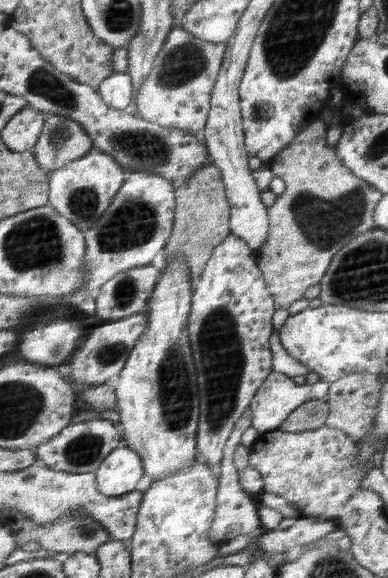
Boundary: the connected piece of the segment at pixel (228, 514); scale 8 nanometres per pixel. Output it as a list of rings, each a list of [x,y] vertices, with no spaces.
[[[248,413],[242,415],[239,420],[237,420],[236,427],[233,428],[231,435],[228,437],[228,441],[225,444],[224,457],[221,460],[221,485],[220,493],[216,496],[216,517],[213,520],[212,527],[209,528],[209,538],[211,541],[229,541],[237,535],[245,535],[251,533],[253,529],[259,527],[259,516],[260,508],[253,497],[245,491],[241,491],[240,485],[240,474],[237,473],[237,465],[234,461],[234,453],[237,446],[240,445],[241,435],[243,432],[251,426],[252,417]]]

